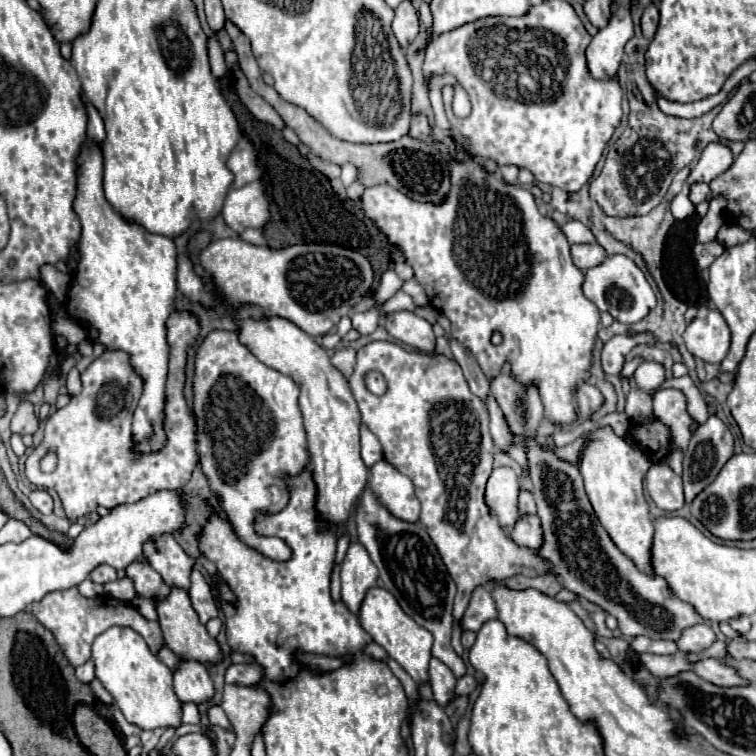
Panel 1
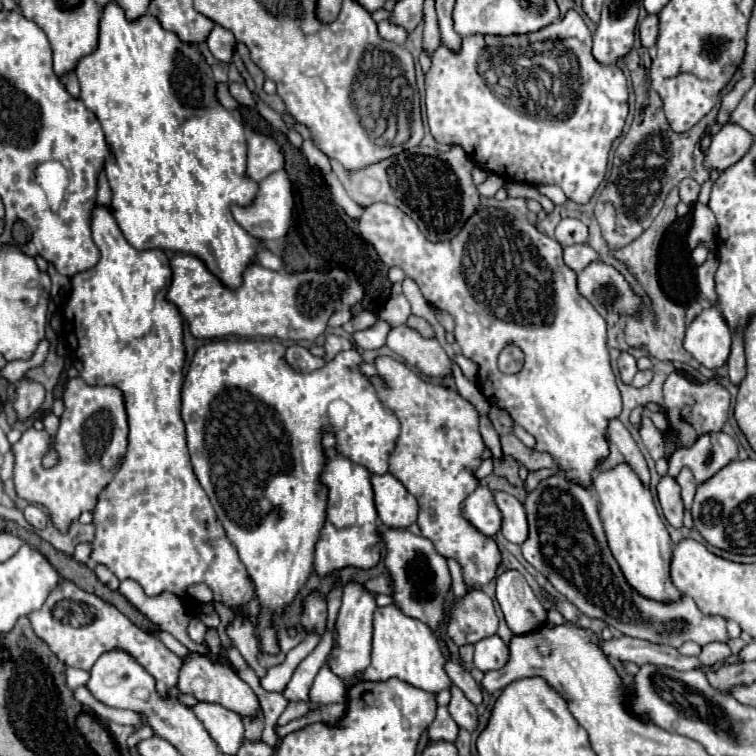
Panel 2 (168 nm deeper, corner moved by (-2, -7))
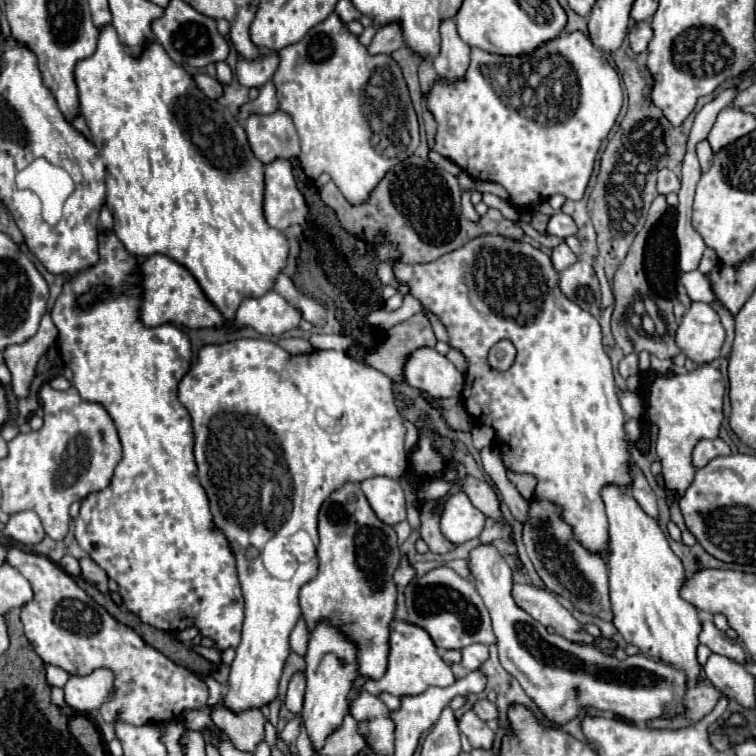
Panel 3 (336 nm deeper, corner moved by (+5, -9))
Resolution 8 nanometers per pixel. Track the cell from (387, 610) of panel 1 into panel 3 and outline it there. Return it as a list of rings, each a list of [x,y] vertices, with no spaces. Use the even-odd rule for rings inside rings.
[[[393,620],[389,624],[389,632],[391,632],[391,636],[389,636],[387,672],[379,680],[365,678],[365,682],[361,686],[363,690],[367,690],[371,694],[389,692],[393,696],[415,696],[415,694],[425,692],[429,686],[441,686],[443,688],[443,686],[451,686],[455,682],[451,668],[443,662],[433,640],[429,638],[429,634],[425,634],[425,630],[421,630],[421,626],[413,626],[411,622]]]

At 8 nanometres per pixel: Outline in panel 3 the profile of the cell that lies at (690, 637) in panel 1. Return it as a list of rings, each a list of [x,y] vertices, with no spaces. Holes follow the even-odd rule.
[[[713,652],[703,670],[705,678],[713,686],[721,688],[729,700],[737,700],[745,708],[755,706],[755,678],[745,670],[743,664]]]

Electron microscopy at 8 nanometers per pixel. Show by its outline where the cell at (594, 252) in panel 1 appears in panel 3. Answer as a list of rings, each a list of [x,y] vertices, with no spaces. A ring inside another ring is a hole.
[[[559,244],[557,248],[553,248],[551,262],[553,262],[555,270],[561,272],[561,270],[565,270],[565,266],[571,266],[573,262],[577,262],[577,254],[573,254],[567,244]]]

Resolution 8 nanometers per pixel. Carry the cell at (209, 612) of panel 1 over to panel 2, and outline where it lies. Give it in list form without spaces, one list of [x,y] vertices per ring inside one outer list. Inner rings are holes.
[[[192,618],[190,626],[188,626],[188,636],[198,642],[198,644],[204,644],[204,634],[206,634],[206,626],[202,624],[202,620],[198,618]]]

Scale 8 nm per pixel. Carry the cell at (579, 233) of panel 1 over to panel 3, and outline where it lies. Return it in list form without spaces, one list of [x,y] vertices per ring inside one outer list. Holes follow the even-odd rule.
[[[557,212],[557,214],[551,216],[551,220],[547,224],[547,232],[553,234],[553,236],[559,236],[559,238],[575,236],[577,234],[577,224],[573,222],[571,216],[567,216],[563,212]]]

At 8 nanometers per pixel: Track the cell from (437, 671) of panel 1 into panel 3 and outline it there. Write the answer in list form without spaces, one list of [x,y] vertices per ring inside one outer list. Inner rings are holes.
[[[465,712],[457,722],[461,734],[465,734],[473,748],[489,748],[493,744],[493,730],[473,712]]]

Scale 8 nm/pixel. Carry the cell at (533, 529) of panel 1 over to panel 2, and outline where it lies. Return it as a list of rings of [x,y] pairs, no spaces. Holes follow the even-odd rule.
[[[492,490],[492,494],[498,510],[502,512],[500,532],[504,534],[506,540],[514,544],[522,544],[528,538],[528,522],[526,522],[524,506],[512,494],[506,494],[502,490]]]

